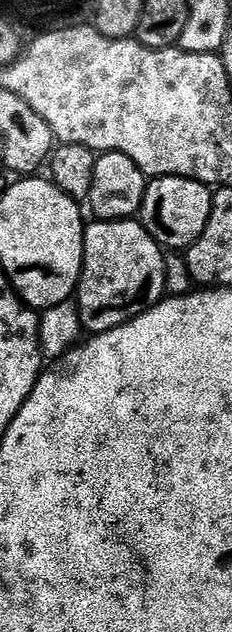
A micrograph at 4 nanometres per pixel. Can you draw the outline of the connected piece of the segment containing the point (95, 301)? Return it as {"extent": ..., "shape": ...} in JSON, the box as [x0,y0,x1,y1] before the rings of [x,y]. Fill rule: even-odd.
{"extent":[75,218,166,333],"shape":[[[136,218],[90,222],[85,229],[85,260],[75,292],[75,306],[82,328],[89,333],[113,331],[154,303],[160,303],[166,294],[164,254],[161,244],[149,236],[145,226]]]}

